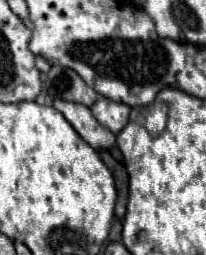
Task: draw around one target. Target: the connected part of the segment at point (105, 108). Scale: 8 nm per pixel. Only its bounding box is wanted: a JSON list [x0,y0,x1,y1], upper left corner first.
[91,97,131,133]

